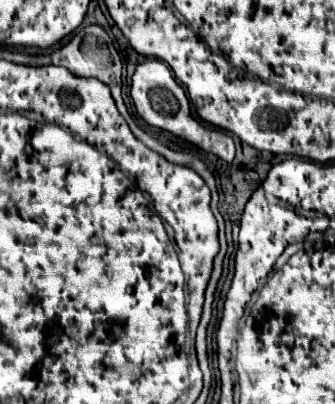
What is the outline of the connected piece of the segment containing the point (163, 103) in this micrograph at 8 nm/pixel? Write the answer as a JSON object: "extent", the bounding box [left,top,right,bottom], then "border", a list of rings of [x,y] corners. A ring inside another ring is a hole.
{"extent":[131,60,235,162],"border":[[[145,60],[141,64],[137,64],[135,74],[131,78],[131,98],[135,102],[135,108],[139,112],[139,116],[151,124],[157,126],[161,130],[167,130],[195,146],[199,146],[205,152],[211,152],[215,156],[219,156],[225,162],[233,162],[235,158],[235,142],[229,134],[219,132],[219,130],[209,130],[203,124],[199,124],[191,112],[189,112],[189,102],[185,96],[185,90],[177,84],[177,80],[173,78],[171,70],[159,62],[159,60]]]}

